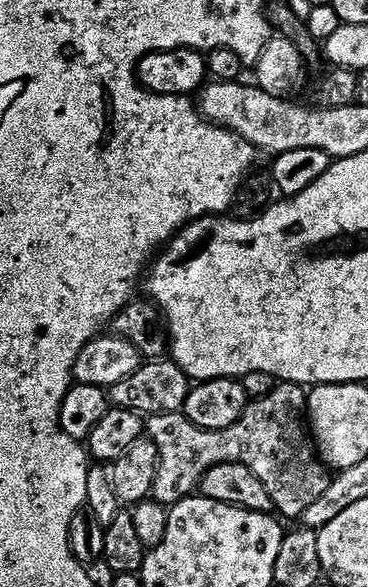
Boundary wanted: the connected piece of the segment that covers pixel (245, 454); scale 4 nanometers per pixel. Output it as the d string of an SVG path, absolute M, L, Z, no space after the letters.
M279 381L266 395L247 401L244 412L225 432L202 430L181 412L149 415L145 419L144 430L158 450L153 497L169 508L195 493L202 475L213 463L237 460L262 481L270 493L273 509L279 515L287 514L297 519L308 504L325 492L328 485L327 467L312 449L308 437L308 422L304 417L307 397L307 391L301 385Z

